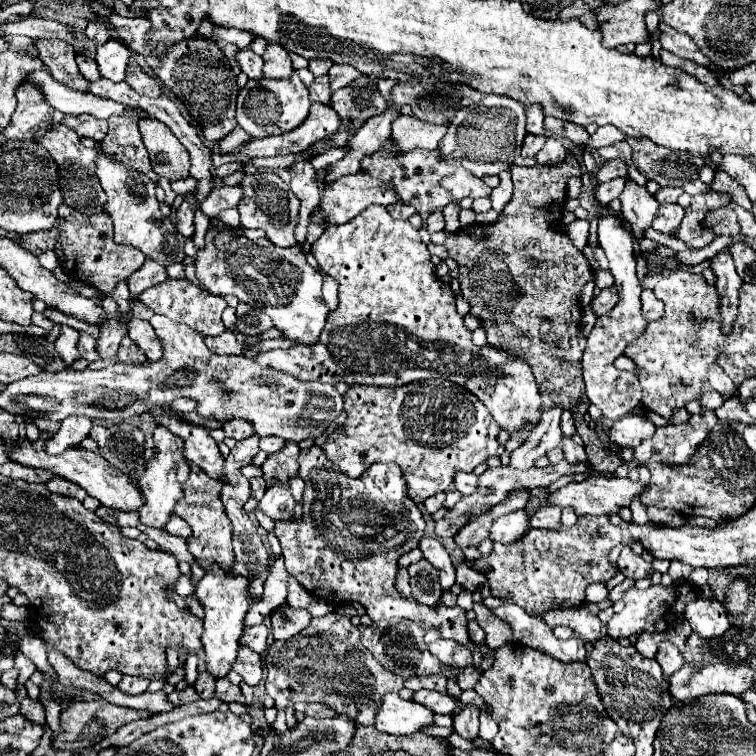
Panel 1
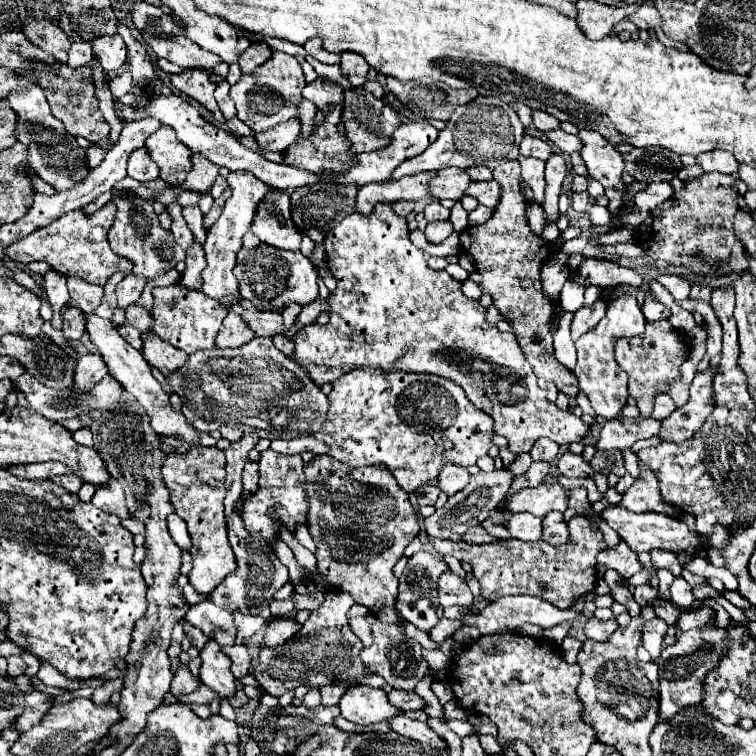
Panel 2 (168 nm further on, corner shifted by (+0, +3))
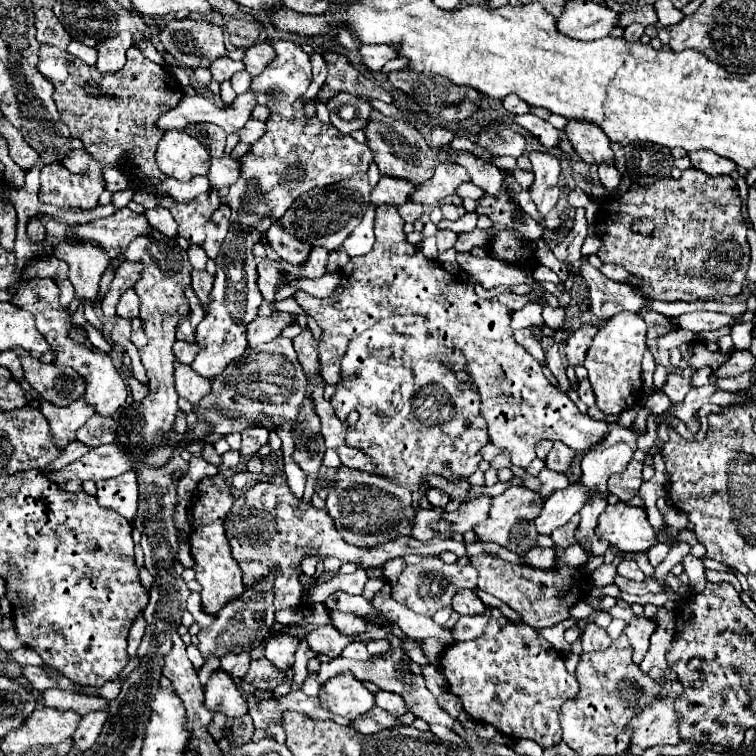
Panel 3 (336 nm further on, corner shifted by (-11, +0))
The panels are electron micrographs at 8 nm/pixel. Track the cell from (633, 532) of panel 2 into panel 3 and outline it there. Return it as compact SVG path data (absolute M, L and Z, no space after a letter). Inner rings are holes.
M625 502L607 506L607 510L599 516L597 534L623 552L647 552L659 544L645 508L629 506Z

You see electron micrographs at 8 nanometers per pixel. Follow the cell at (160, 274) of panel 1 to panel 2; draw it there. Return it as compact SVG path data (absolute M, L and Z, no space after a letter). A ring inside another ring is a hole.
M128 275L118 287L116 287L116 297L118 297L118 307L128 307L134 305L140 297L140 291L144 289L146 281L140 275Z

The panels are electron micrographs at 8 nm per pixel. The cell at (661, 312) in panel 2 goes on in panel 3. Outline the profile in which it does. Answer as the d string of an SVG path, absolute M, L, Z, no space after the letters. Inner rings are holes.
M693 312L693 314L683 314L683 316L671 318L671 320L677 320L677 324L681 328L687 328L691 332L717 330L717 328L723 328L723 326L729 326L729 324L735 322L733 316L715 314L715 312Z

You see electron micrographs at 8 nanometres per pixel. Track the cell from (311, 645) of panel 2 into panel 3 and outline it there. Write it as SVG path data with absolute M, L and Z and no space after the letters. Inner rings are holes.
M257 658L251 662L251 668L243 682L251 684L257 690L275 690L285 680L285 672L279 672L275 664L269 664L267 658Z

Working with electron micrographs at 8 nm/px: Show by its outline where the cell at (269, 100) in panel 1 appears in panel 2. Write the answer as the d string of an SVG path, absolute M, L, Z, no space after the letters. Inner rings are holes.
M272 51L272 57L262 63L252 75L242 75L236 85L230 87L230 97L236 103L238 119L252 131L268 131L278 123L296 117L296 105L300 103L306 81L296 57L282 51Z

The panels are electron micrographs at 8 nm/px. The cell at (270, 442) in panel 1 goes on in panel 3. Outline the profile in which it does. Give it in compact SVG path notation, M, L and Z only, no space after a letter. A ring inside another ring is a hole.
M341 444L341 446L337 448L337 454L339 454L339 458L341 458L341 462L343 462L345 466L359 468L359 470L365 470L365 472L377 472L377 470L375 470L375 464L367 462L367 456L361 454L359 450L353 450L353 448Z

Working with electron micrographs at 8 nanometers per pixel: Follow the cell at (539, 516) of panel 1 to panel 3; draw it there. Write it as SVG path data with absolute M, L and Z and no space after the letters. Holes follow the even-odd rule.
M575 514L565 526L557 528L557 530L551 534L555 546L559 546L559 548L571 546L571 544L575 542L575 530L577 530L577 524L579 524L579 514Z

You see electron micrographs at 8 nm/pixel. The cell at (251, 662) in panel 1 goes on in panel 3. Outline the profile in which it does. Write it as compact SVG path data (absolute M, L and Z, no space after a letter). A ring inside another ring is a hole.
M229 652L227 656L221 658L221 668L225 672L229 672L233 678L245 678L247 670L249 670L249 664L251 664L251 656L249 652L241 652L241 654L235 654L235 652Z

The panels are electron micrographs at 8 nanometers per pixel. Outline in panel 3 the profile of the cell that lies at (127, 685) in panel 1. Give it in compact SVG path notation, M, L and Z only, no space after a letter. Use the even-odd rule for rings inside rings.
M89 712L81 718L79 728L75 732L75 750L87 750L95 744L103 722L107 720L107 712Z

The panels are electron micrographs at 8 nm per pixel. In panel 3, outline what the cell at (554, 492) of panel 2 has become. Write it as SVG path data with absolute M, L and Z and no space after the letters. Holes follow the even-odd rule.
M511 486L509 490L505 490L503 494L493 498L489 520L477 524L473 530L481 542L495 542L495 544L509 548L515 554L525 554L529 550L527 548L529 546L529 532L531 534L535 532L533 520L535 520L535 516L539 516L543 504L545 504L545 500L543 500L543 496L539 496L539 492L533 492L525 486ZM523 534L527 534L527 536L523 536Z

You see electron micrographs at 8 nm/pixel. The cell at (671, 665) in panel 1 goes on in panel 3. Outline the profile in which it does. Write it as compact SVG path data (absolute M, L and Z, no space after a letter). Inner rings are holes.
M639 618L637 622L627 624L625 634L627 634L627 638L629 638L631 646L633 646L633 660L635 660L635 664L641 664L643 656L647 654L649 638L653 636L655 630L657 630L657 624L649 622L649 620L643 620L643 618Z

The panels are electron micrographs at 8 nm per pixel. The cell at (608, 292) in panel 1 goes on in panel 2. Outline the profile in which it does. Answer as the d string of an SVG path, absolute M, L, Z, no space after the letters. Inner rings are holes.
M598 299L596 303L592 303L590 307L580 307L576 313L574 313L574 319L570 323L570 335L572 335L572 341L578 341L580 335L592 331L596 327L596 323L604 317L606 313L606 299Z

